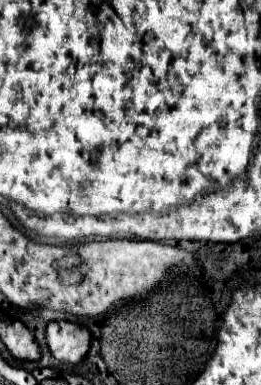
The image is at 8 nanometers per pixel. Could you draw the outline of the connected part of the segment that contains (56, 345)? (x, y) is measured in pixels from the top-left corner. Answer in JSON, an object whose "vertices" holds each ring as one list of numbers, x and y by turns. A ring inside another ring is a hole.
{"vertices":[[55,320,47,326,47,344,51,354,69,364,79,364,91,346,91,332,85,326,67,322,67,320]]}

